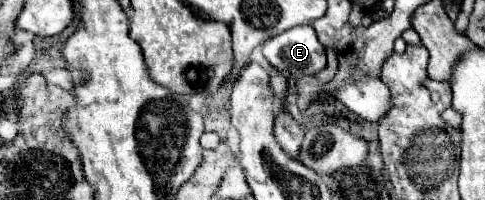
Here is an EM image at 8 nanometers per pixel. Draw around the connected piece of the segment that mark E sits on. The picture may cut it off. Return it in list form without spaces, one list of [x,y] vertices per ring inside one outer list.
[[[309,24],[295,26],[263,44],[271,66],[295,76],[313,76],[325,68],[325,48]]]

